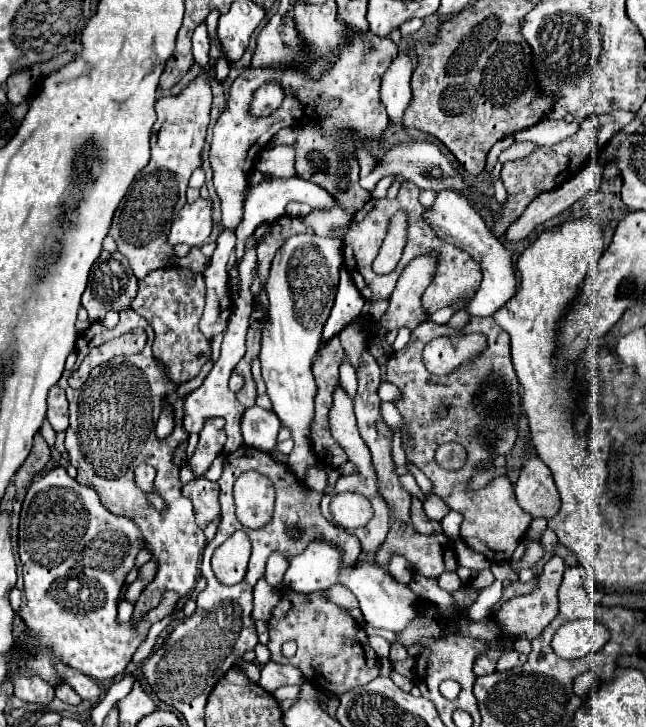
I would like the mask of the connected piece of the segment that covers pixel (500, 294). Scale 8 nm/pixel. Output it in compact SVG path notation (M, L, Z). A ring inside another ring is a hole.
M451 190L437 192L437 200L429 208L429 212L425 214L425 218L435 228L439 238L447 240L453 246L463 248L465 252L469 252L475 258L475 262L481 264L483 282L481 282L475 298L469 302L467 312L473 316L481 316L481 314L495 314L497 310L501 310L517 292L517 274L513 268L513 252L503 244L501 238L495 238L489 232L489 226L475 212L475 208L471 208L469 202L465 202L459 194L451 192Z

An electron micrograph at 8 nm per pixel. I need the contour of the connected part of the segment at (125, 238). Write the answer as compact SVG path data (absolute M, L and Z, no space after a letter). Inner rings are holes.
M203 70L203 74L197 76L179 96L173 96L173 98L163 96L155 104L157 122L152 128L150 138L151 157L149 164L137 174L135 182L129 188L127 198L123 200L121 208L117 210L117 214L113 218L113 224L111 224L111 230L109 230L109 234L115 238L115 242L119 246L119 252L123 256L127 256L127 260L133 268L133 274L137 278L145 278L145 274L149 274L153 270L167 268L171 258L175 256L175 250L167 244L167 232L171 228L173 216L177 216L179 210L185 204L185 190L187 190L189 176L193 174L195 168L203 166L201 152L203 152L203 146L205 146L205 136L207 136L207 126L209 126L209 112L211 112L211 98L213 98L211 96L211 86L209 86L211 78L213 78L213 70Z

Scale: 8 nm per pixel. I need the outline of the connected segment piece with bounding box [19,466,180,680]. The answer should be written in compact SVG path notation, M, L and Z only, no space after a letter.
M59 466L45 476L35 476L25 496L19 522L19 554L27 596L27 604L21 608L21 618L37 634L41 646L51 648L55 658L93 680L107 680L121 674L133 660L137 648L145 642L149 628L171 614L180 599L176 592L168 591L159 606L149 610L135 624L131 620L117 622L117 604L125 576L135 566L135 558L141 550L143 534L139 534L135 522L131 522L131 518L111 514L99 502L99 496L87 486L75 482L65 468Z

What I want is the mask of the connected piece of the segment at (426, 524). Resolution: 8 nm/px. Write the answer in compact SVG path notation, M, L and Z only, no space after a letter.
M413 498L413 506L411 506L411 522L415 526L417 532L421 534L433 534L433 532L441 532L441 524L437 520L431 520L425 516L423 512L423 504L419 498Z

